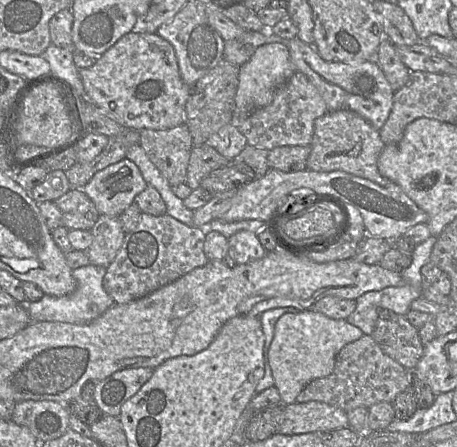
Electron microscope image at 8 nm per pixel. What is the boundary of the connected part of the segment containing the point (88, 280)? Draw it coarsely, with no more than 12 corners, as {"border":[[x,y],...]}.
{"border":[[106,267],[73,270],[77,288],[26,303],[31,321],[83,325],[115,304]]}

